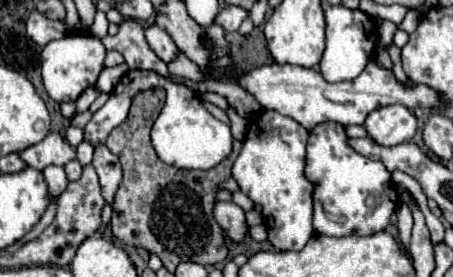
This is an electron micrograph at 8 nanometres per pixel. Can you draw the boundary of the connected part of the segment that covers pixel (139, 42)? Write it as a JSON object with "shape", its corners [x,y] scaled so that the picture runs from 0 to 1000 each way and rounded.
{"shape":[[[274,65],[265,79],[260,123],[225,137],[225,159],[234,166],[234,181],[260,181],[274,202],[287,253],[336,253],[336,260],[389,296],[389,303],[406,303],[415,318],[428,318],[428,332],[455,332],[459,325],[459,303],[442,303],[442,296],[424,296],[411,282],[380,274],[371,260],[366,231],[331,181],[327,152],[318,137],[318,94],[305,72]]]}

